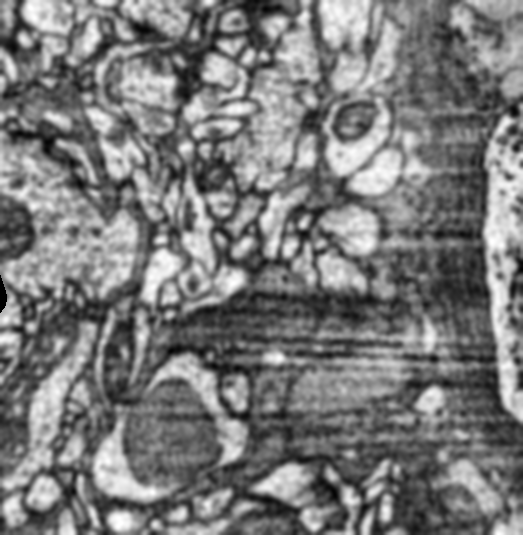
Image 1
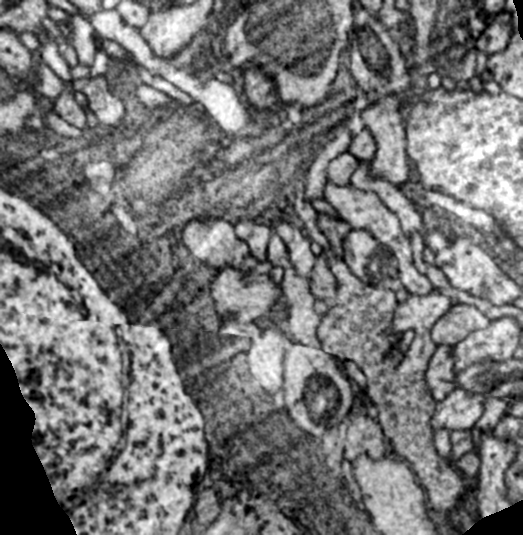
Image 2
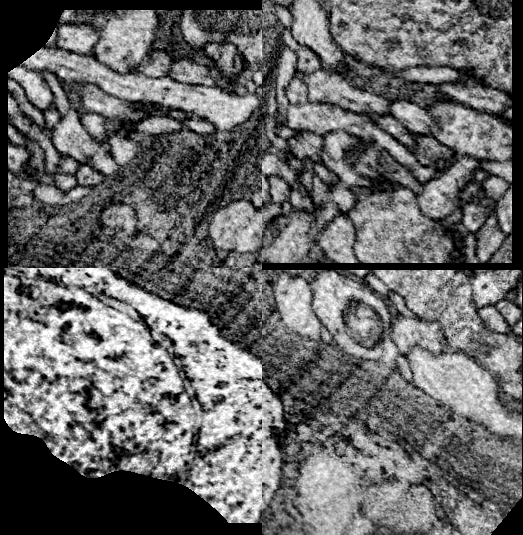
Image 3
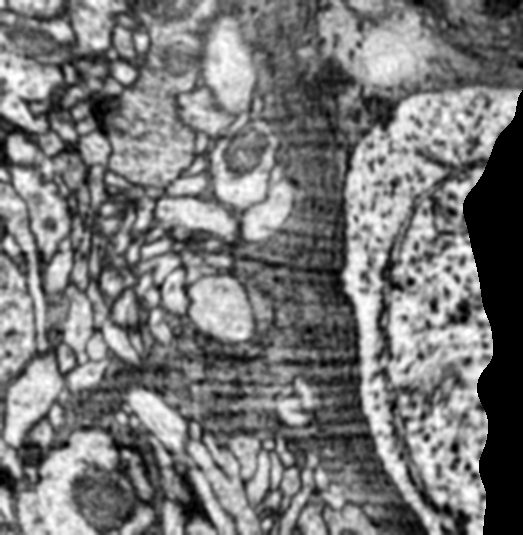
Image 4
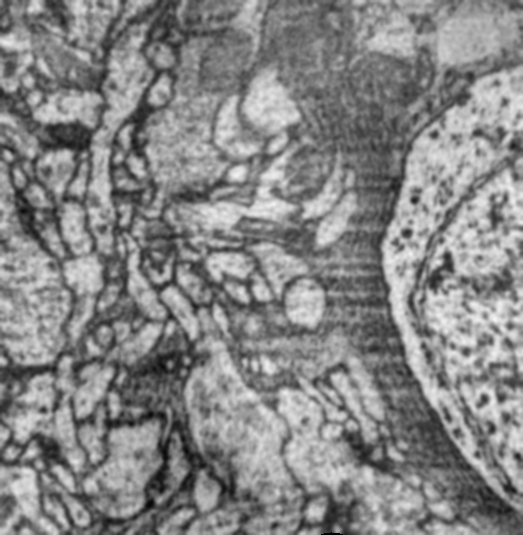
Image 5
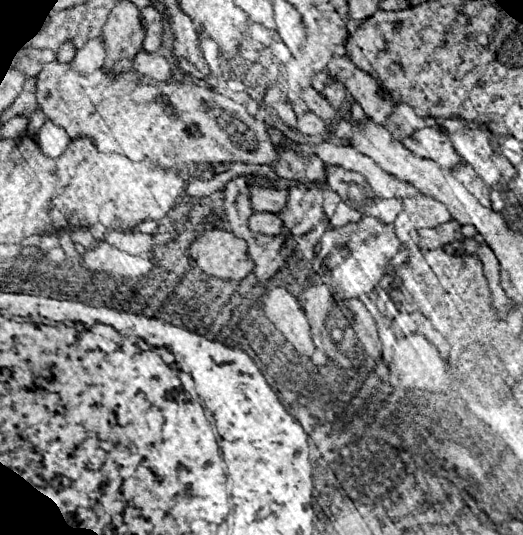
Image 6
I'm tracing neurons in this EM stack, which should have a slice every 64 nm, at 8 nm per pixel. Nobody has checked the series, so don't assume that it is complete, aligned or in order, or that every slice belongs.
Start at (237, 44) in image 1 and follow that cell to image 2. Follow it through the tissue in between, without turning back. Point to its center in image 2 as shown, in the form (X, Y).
(461, 444)

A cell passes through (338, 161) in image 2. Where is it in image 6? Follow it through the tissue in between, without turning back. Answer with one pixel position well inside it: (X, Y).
(309, 125)

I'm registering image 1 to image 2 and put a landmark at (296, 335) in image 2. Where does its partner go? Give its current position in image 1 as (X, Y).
(309, 166)

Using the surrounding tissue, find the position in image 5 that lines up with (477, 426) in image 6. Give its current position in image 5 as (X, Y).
(272, 31)

